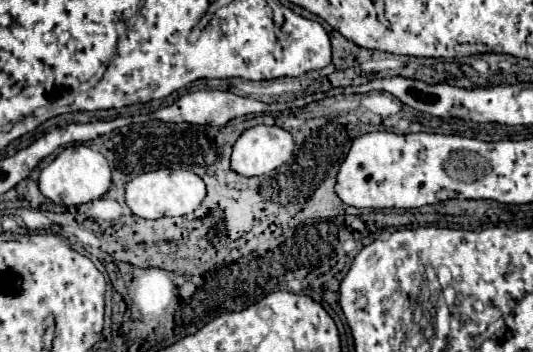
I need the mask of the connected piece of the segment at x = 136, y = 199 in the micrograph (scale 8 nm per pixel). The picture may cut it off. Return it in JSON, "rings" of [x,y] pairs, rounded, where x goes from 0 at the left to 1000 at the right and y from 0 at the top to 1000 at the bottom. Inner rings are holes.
{"rings":[[[291,483],[291,489],[276,489],[276,494],[250,506],[238,523],[235,568],[253,614],[265,614],[276,625],[295,625],[306,614],[358,608],[377,585],[385,557],[388,557],[385,517],[370,494],[362,494],[355,483]]]}

